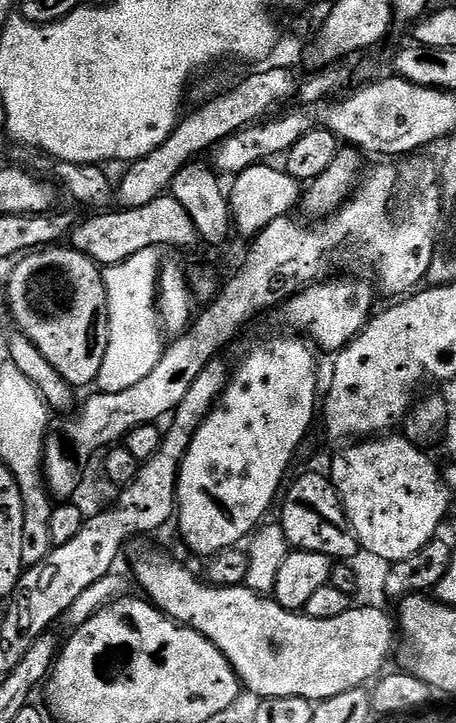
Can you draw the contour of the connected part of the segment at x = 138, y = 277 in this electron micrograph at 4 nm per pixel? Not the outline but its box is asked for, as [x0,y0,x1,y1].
[97,248,166,393]

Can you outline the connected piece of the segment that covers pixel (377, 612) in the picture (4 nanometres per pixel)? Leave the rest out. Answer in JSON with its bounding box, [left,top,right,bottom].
[132,544,398,702]

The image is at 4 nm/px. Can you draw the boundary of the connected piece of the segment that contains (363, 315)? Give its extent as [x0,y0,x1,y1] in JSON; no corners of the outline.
[282,278,374,354]

